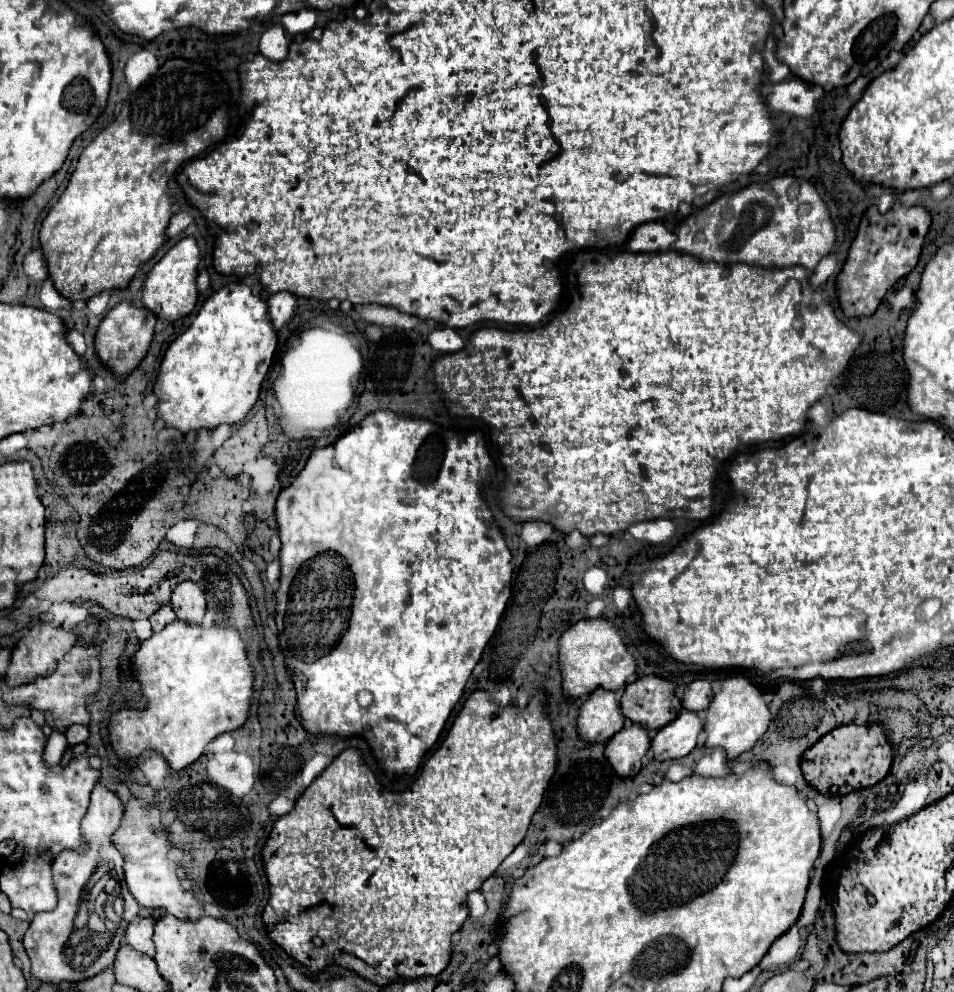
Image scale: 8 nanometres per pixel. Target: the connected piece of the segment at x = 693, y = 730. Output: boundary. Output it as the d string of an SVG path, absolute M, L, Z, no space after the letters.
M683 708L681 716L677 716L673 722L669 722L665 728L661 728L655 734L651 742L653 758L675 760L687 756L695 748L701 730L703 730L703 720L699 718L699 714Z

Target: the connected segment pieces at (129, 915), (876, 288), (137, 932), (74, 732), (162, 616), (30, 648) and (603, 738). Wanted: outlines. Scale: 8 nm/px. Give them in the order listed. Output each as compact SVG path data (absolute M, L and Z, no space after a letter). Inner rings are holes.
M123 884L123 896L125 896L125 914L123 914L123 922L131 922L131 920L139 914L139 906L137 906L137 902L133 900L131 892L125 888L125 884Z
M895 202L887 214L879 214L877 206L869 206L861 218L859 232L851 244L847 262L837 276L837 292L845 316L873 314L881 304L887 288L907 276L919 262L925 234L931 226L931 214L923 206L903 206Z
M141 918L137 922L131 922L125 930L125 940L123 944L147 954L147 956L155 956L155 942L153 942L153 926L155 920L149 918Z
M72 725L66 731L67 747L74 747L79 743L83 743L89 737L89 730L87 726Z
M163 604L163 606L149 618L149 622L151 622L151 626L153 626L153 632L157 632L157 630L163 630L163 626L169 624L169 622L173 622L175 618L177 618L177 616L175 616L171 604Z
M41 622L29 628L27 636L23 636L13 654L11 654L11 664L7 668L7 684L9 686L17 686L17 684L25 684L29 680L35 680L37 676L47 676L57 668L57 662L61 660L61 656L65 656L65 652L79 640L75 630L63 628L63 626L55 626L51 622Z
M597 688L589 700L581 704L577 728L579 736L589 742L607 742L613 734L617 734L625 724L625 716L621 712L621 704L615 692Z

